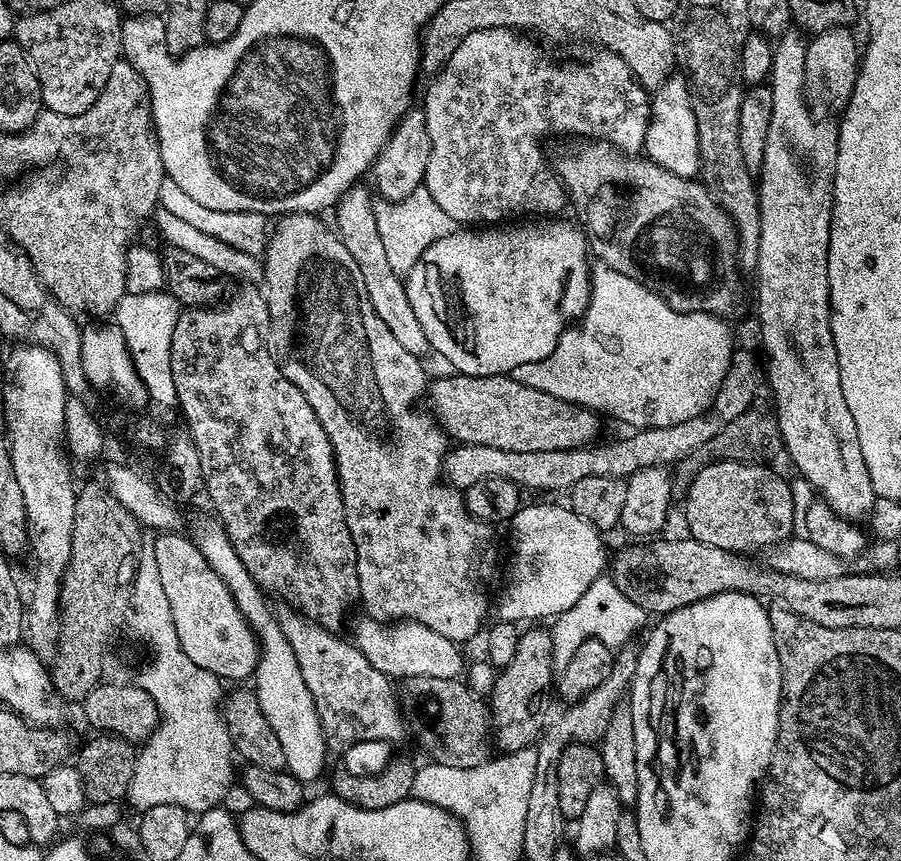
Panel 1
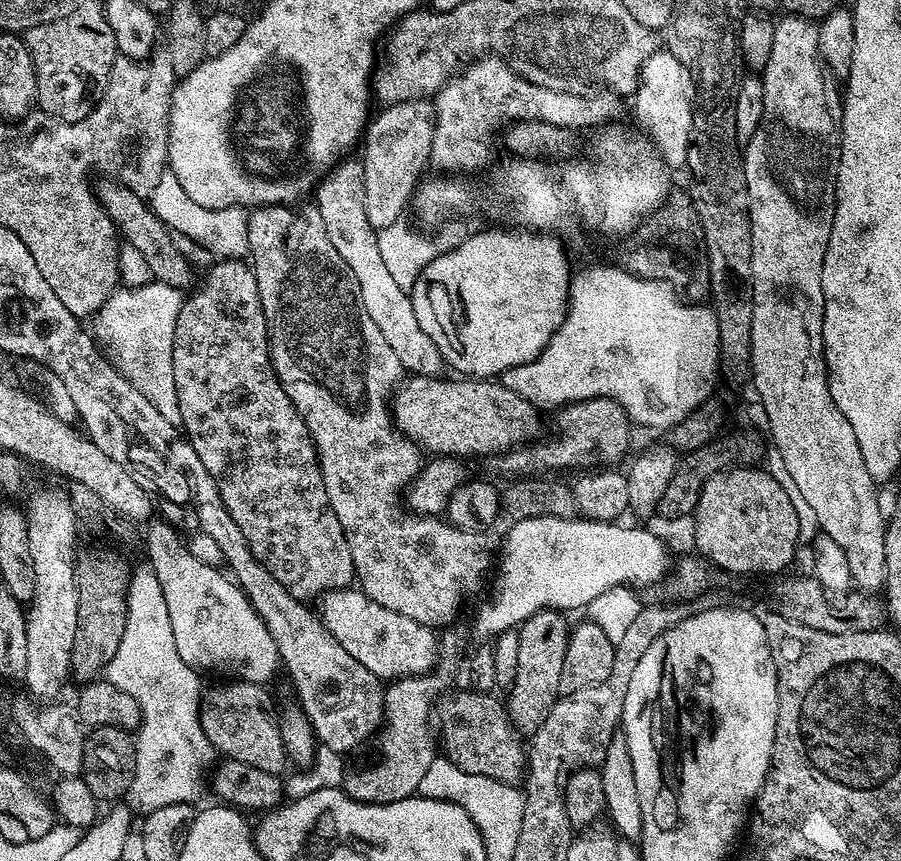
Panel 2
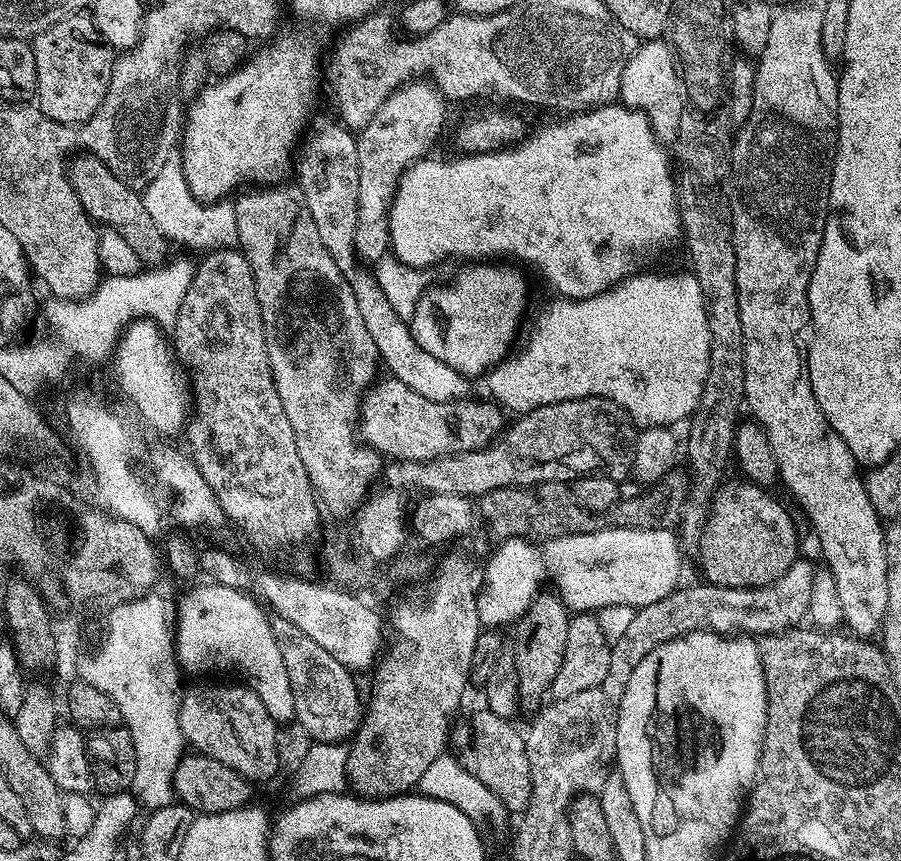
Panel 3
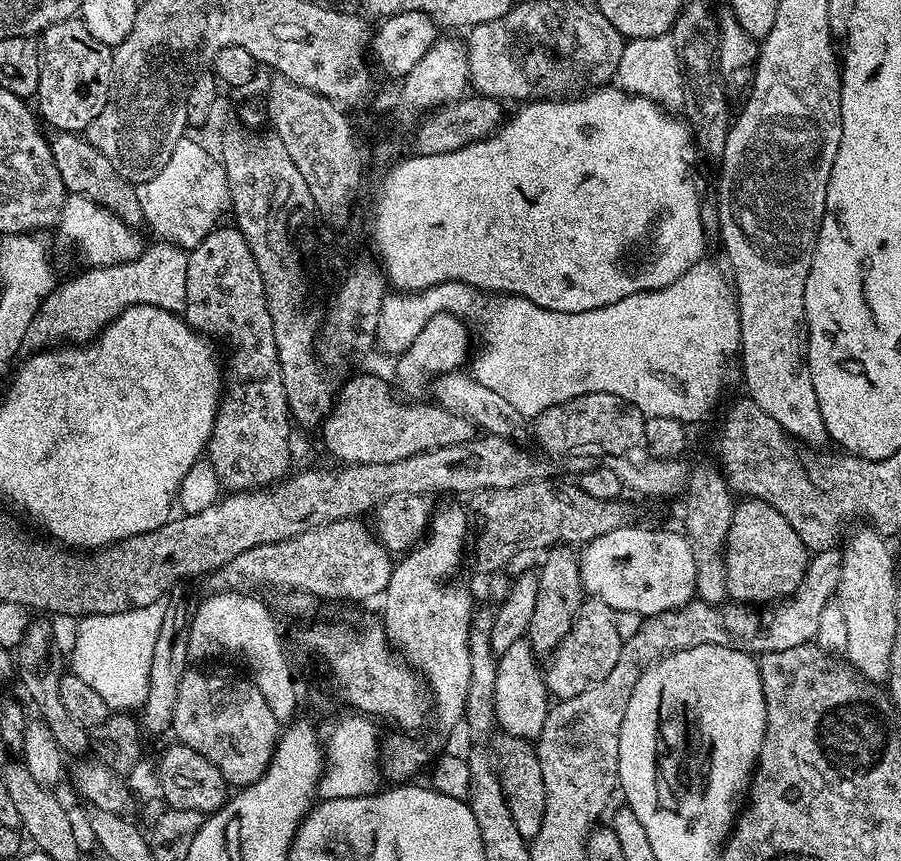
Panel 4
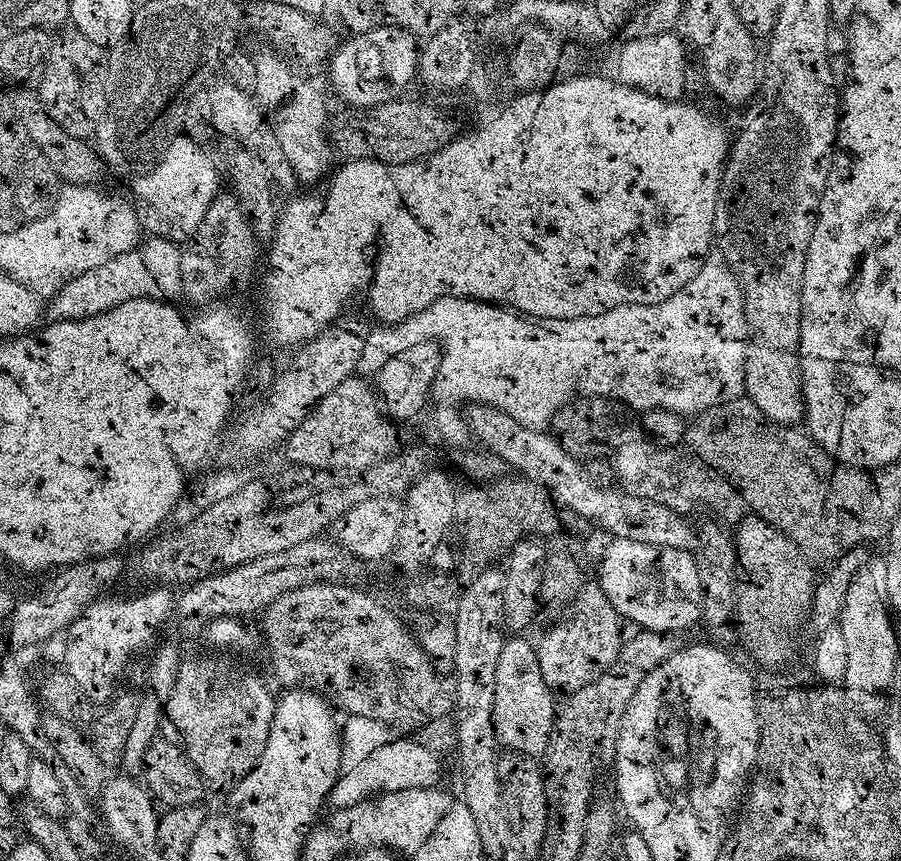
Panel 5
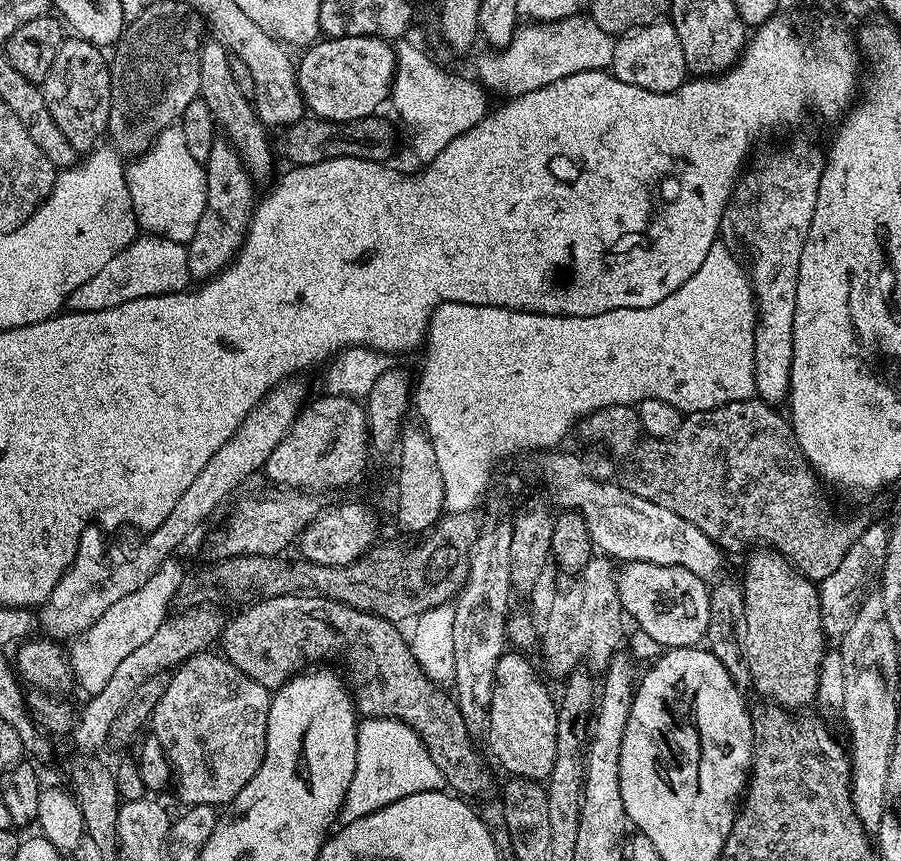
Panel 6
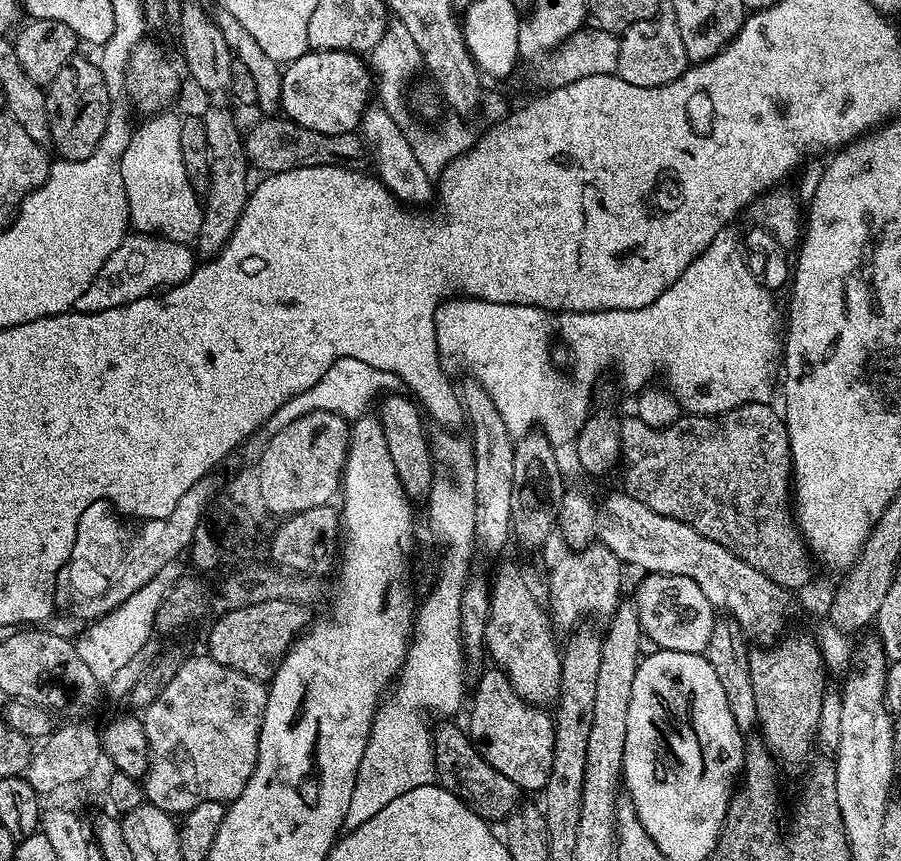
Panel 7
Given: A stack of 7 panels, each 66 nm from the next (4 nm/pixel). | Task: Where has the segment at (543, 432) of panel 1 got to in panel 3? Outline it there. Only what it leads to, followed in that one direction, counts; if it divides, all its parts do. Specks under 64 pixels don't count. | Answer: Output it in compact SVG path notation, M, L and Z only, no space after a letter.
M377 379L372 387L365 392L364 398L360 402L358 425L358 432L363 443L385 458L391 458L393 461L426 461L433 460L436 456L453 456L459 452L486 448L506 427L506 419L504 420L503 416L505 413L499 403L489 402L490 404L487 404L484 400L472 400L473 398L432 402L430 398L424 398L422 394L416 394L414 390L410 390L410 386L406 386L401 380L387 379Z

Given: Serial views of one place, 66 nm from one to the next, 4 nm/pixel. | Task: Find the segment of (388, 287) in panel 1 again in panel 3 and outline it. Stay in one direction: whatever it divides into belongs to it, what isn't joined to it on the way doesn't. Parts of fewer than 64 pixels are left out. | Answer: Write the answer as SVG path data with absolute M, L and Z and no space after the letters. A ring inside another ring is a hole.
M333 120L322 121L303 137L298 152L298 191L314 218L314 226L318 226L318 238L322 238L322 246L326 246L334 257L352 258L356 256L355 230L358 226L357 137L343 123ZM371 271L356 272L351 273L350 279L358 302L358 310L362 310L362 322L366 322L366 330L370 330L370 336L378 346L383 367L388 367L392 371L389 373L406 386L410 386L410 390L422 394L424 398L430 398L432 402L465 399L469 395L469 377L446 366L446 362L438 362L434 354L426 354L426 350L418 346L409 321L400 317L394 307L390 306L385 294L376 284L375 275Z

